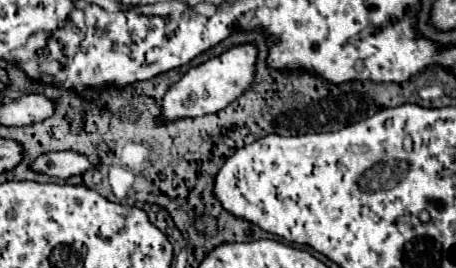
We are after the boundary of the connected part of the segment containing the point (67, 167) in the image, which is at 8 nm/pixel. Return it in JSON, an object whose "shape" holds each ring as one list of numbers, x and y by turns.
{"shape":[[75,151,45,153,43,157,37,157,31,163,31,171,45,173,45,175,59,177,59,179,67,179,71,175,81,175,91,167,93,167,93,161,89,161,85,155,79,155]]}

